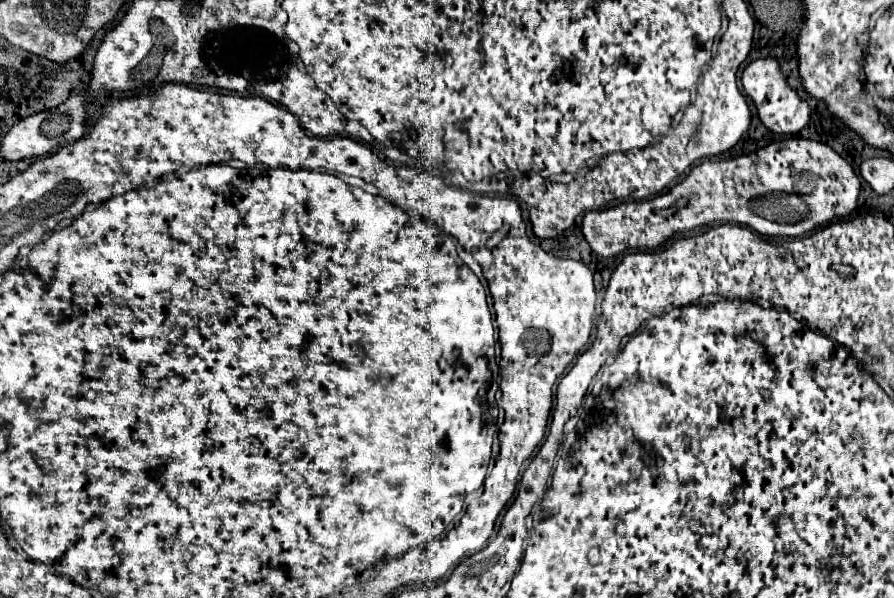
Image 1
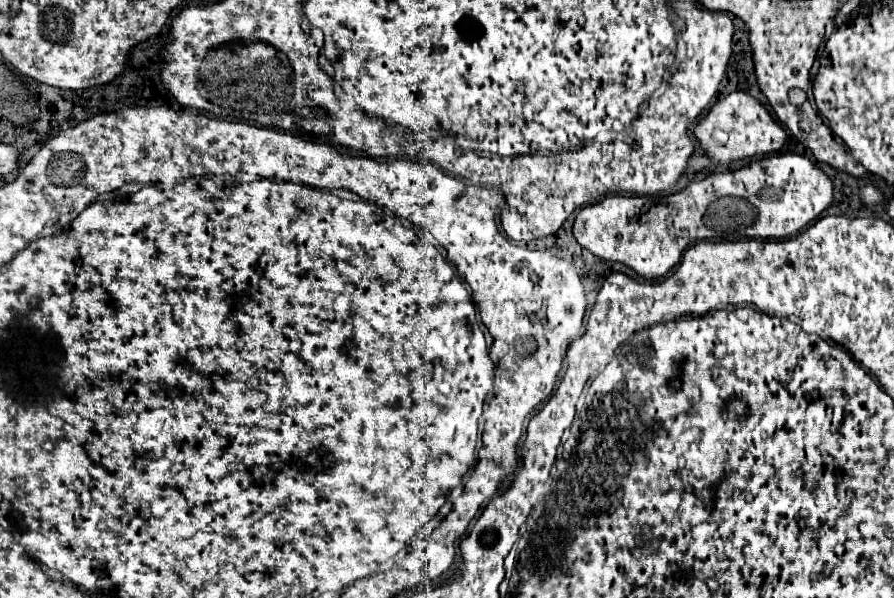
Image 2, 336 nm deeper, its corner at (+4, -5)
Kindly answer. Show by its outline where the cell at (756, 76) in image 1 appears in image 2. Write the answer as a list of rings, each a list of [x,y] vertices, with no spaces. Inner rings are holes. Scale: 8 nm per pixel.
[[[741,91],[717,101],[711,107],[711,111],[693,127],[693,135],[699,139],[703,153],[717,165],[777,153],[787,139],[785,131],[771,119],[767,109],[759,101]]]

